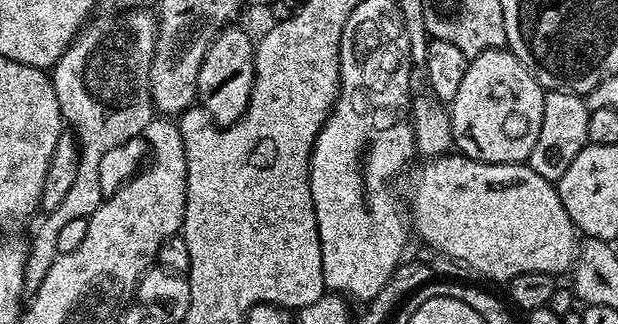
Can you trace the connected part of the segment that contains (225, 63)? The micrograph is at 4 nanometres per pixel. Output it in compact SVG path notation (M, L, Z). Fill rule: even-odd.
M239 26L223 28L208 46L204 62L198 71L196 100L209 114L210 121L219 127L235 124L246 112L254 85L255 41Z

